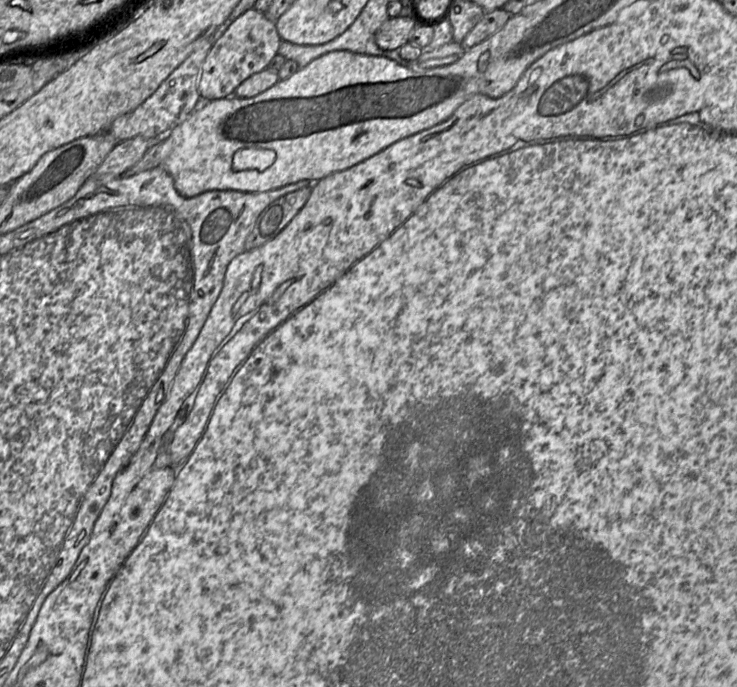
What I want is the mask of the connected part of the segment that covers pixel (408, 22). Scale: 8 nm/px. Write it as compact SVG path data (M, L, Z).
M389 17L375 34L375 42L385 51L398 50L409 42L417 23L408 17Z

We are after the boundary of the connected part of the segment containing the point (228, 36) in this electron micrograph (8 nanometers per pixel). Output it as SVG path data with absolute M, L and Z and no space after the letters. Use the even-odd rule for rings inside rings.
M255 8L245 11L215 42L208 52L198 80L201 97L216 100L234 96L236 88L251 75L266 69L278 54L281 38L276 23Z

